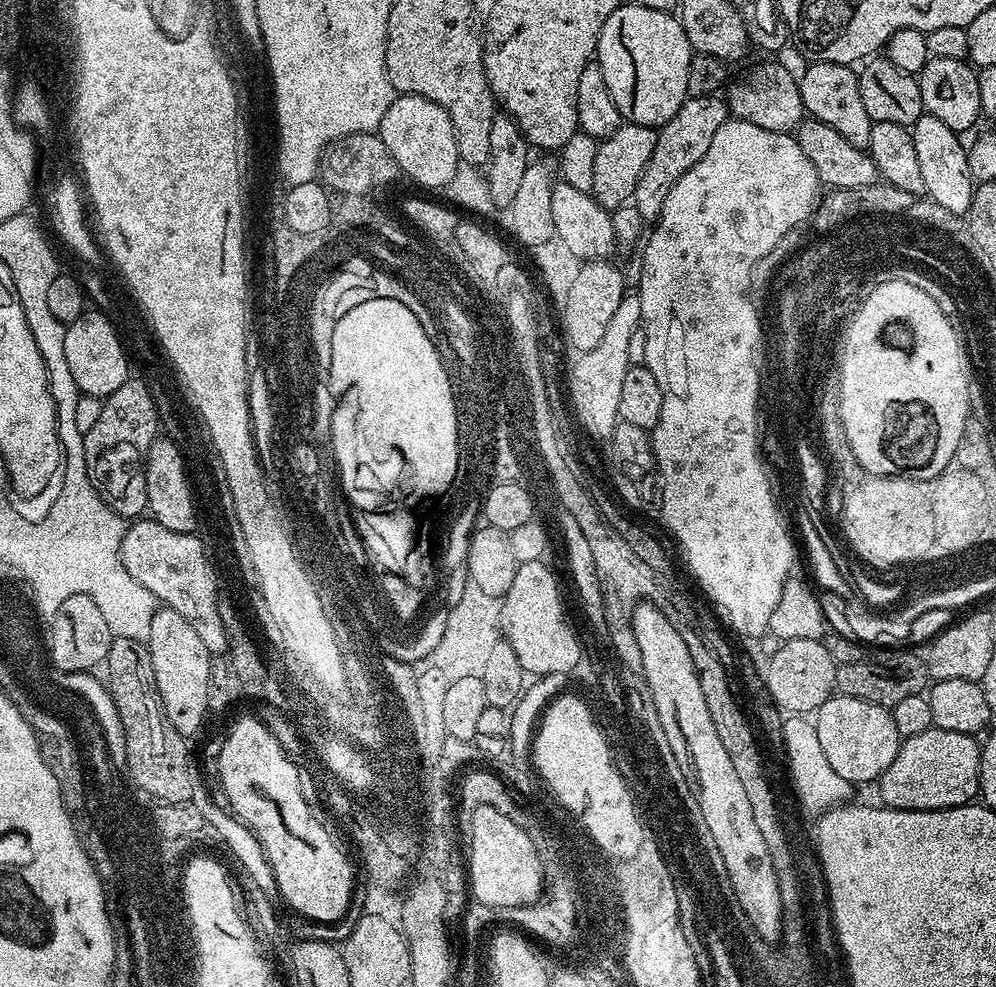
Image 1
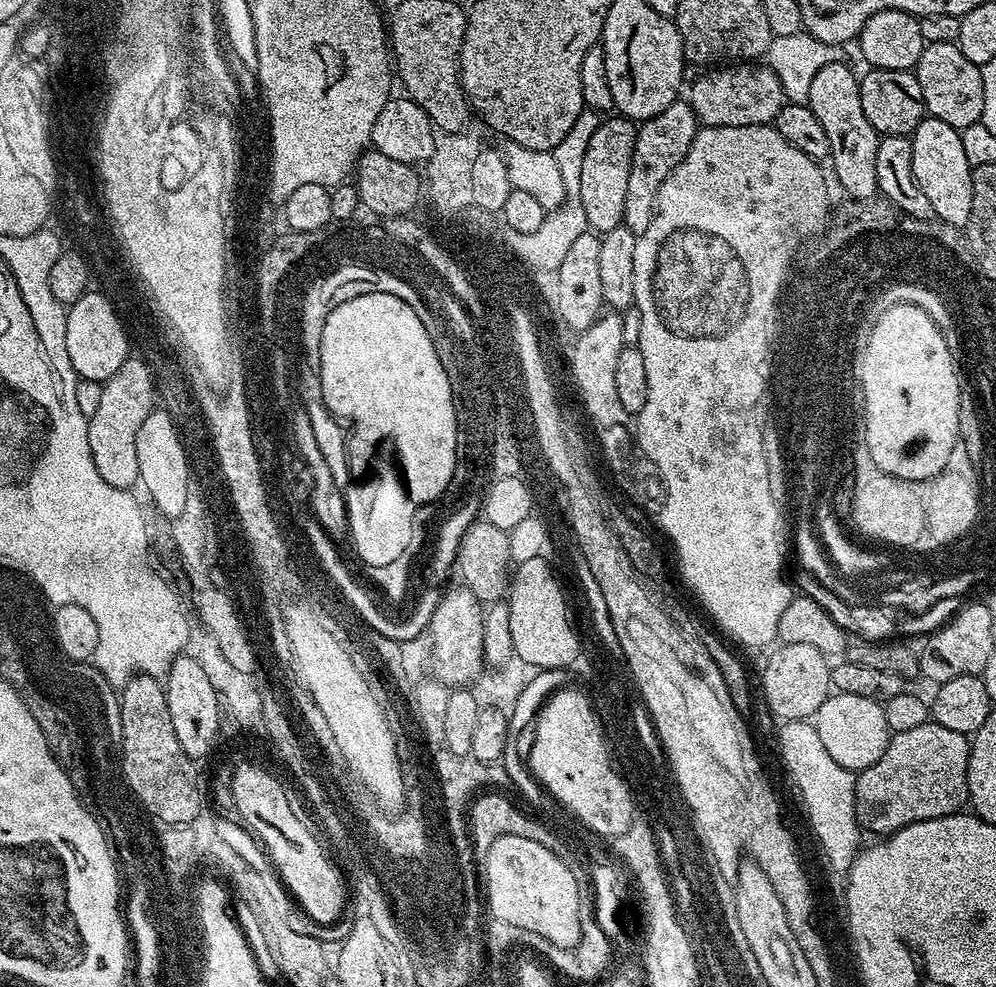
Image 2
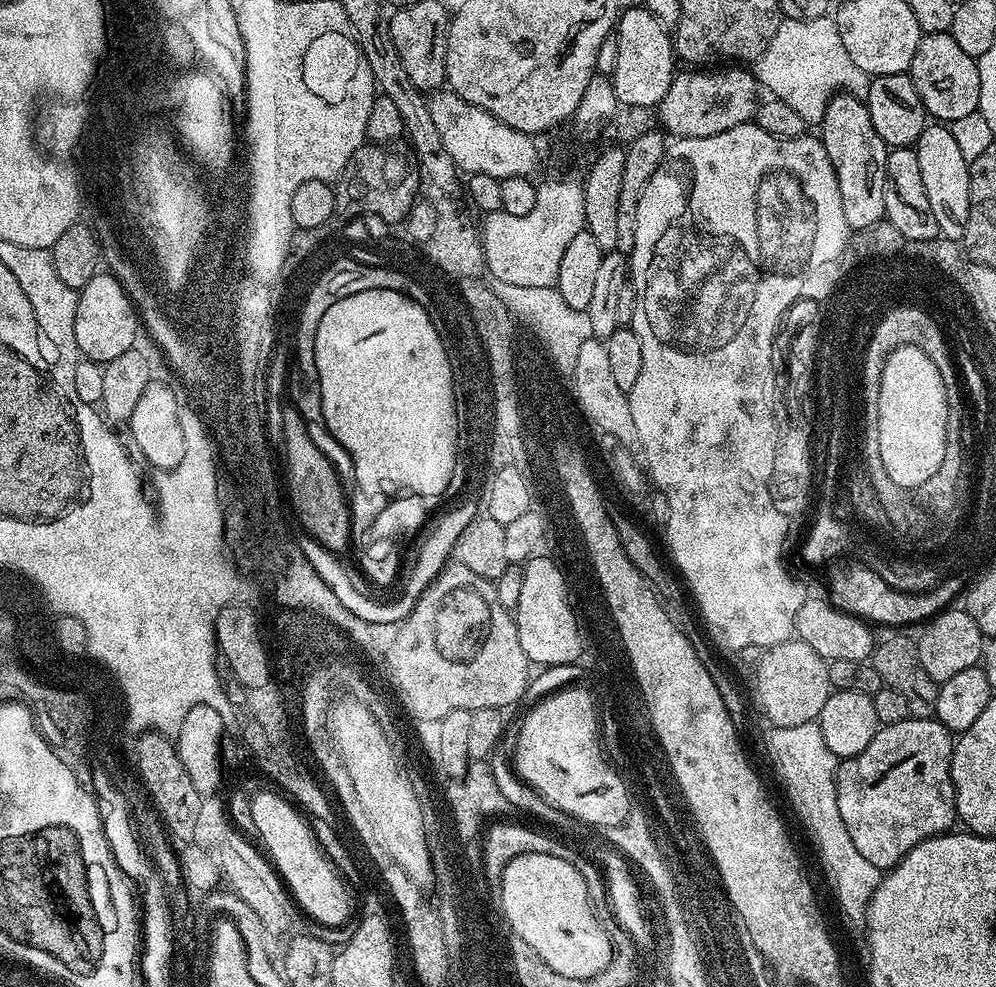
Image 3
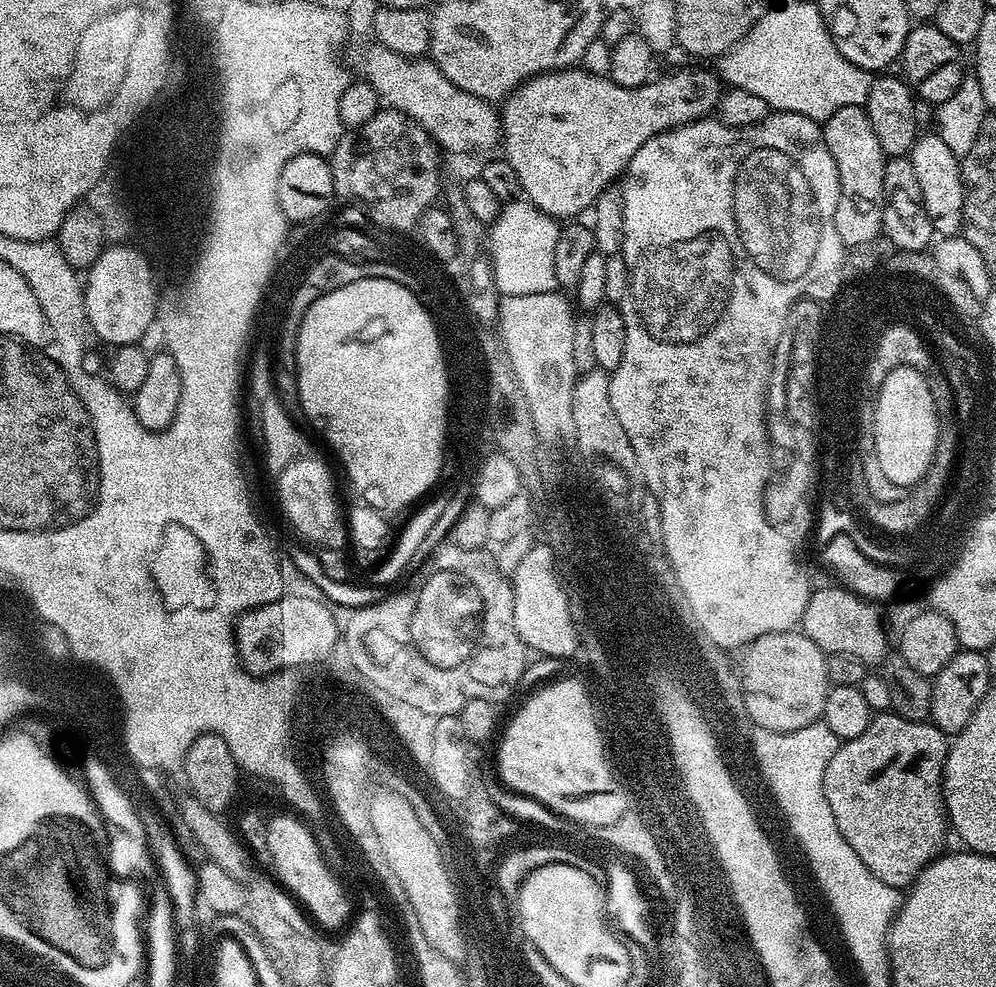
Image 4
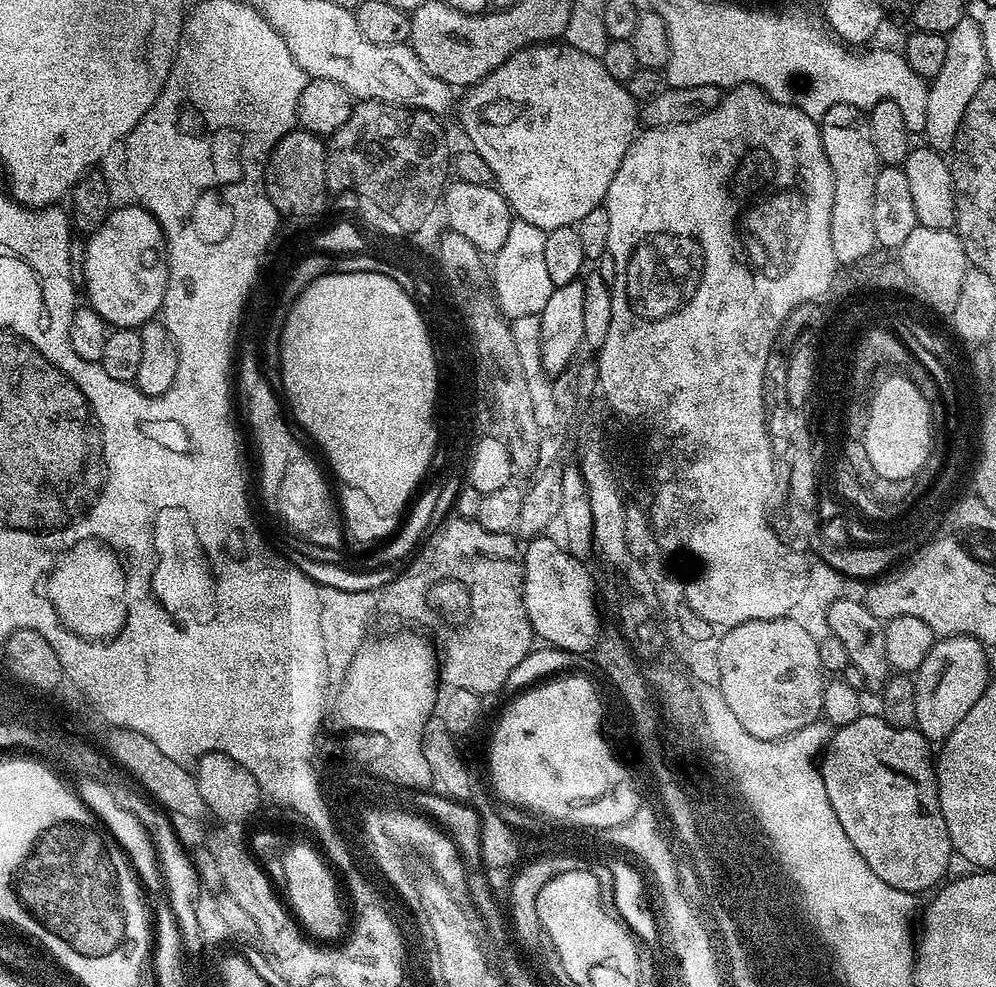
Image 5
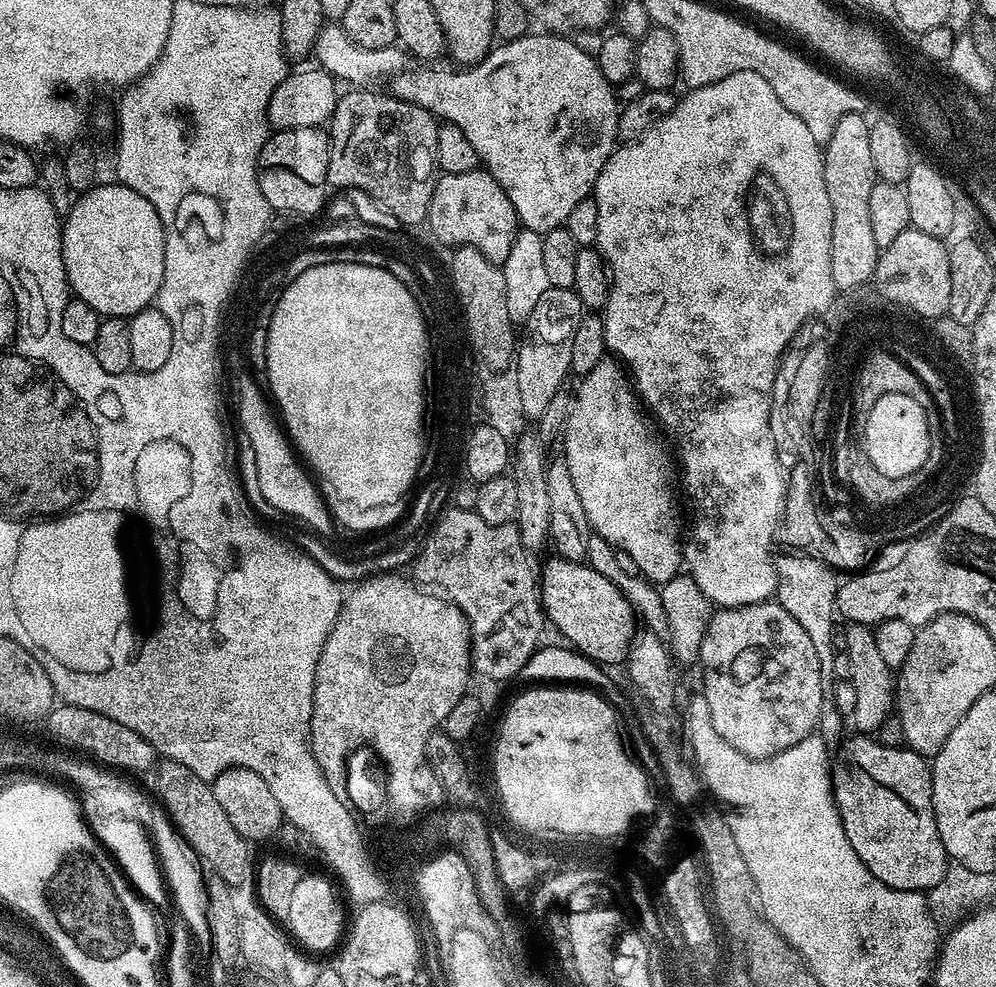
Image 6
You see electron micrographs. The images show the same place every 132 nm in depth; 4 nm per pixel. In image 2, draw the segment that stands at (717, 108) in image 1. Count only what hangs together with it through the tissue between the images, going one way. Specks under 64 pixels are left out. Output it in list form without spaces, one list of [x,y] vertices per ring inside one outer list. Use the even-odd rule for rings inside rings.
[[[677,98],[662,114],[654,114],[654,118],[643,121],[637,127],[634,142],[634,158],[630,162],[630,179],[626,182],[626,210],[623,225],[628,227],[636,237],[646,234],[646,226],[656,213],[656,199],[662,182],[686,158],[690,146],[696,140],[698,121],[692,105],[687,99]]]

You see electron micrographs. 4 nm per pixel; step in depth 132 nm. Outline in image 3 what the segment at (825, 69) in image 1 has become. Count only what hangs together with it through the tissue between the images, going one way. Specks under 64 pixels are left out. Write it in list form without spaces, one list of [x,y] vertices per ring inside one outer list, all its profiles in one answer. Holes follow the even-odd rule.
[[[837,92],[826,106],[826,114],[818,125],[818,136],[824,141],[826,152],[836,161],[848,220],[858,225],[872,223],[880,215],[880,203],[886,200],[886,158],[890,149],[878,138],[878,130],[874,130],[874,122],[870,122],[867,103],[849,92]]]

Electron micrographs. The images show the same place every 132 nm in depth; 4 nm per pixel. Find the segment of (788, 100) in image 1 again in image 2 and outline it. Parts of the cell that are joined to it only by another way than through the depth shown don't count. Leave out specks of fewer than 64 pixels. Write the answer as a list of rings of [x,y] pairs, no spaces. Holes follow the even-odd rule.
[[[740,62],[735,66],[720,66],[709,76],[700,74],[686,92],[697,121],[703,127],[771,125],[786,103],[778,74],[760,62]]]

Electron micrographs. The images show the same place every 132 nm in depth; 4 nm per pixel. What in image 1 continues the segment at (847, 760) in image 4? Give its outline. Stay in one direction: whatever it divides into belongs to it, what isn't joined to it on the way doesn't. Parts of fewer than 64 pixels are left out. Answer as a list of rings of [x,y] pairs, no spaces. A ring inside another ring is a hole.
[[[930,727],[922,734],[905,736],[890,766],[880,776],[878,787],[885,805],[898,810],[929,812],[971,804],[980,791],[980,750],[976,736]]]

